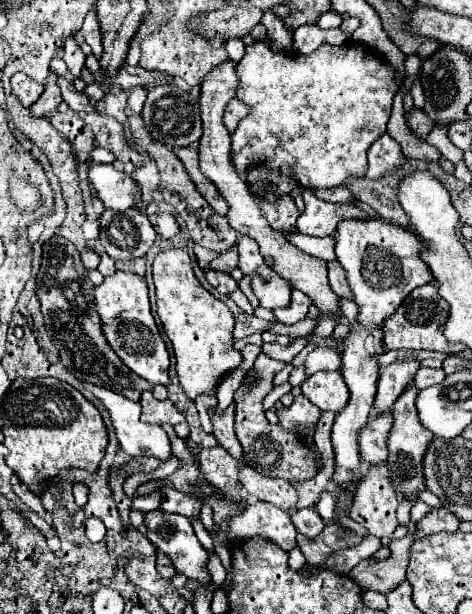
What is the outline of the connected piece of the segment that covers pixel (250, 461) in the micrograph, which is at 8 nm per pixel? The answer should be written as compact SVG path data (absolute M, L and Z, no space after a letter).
M260 354L254 362L254 368L260 374L260 380L254 388L238 388L234 394L234 404L236 404L236 438L240 440L242 448L244 448L244 462L254 468L256 472L270 476L270 478L284 478L288 482L302 482L302 480L310 480L316 472L318 472L318 462L316 462L316 454L298 442L298 438L286 430L282 430L280 426L272 426L266 418L264 418L264 408L262 408L262 400L266 398L268 392L272 392L274 384L274 376L286 366L286 362L274 360L266 354Z

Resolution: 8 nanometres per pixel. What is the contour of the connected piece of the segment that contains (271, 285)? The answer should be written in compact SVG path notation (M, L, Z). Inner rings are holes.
M242 236L242 240L238 240L236 248L240 254L238 268L242 270L244 276L250 278L250 286L252 286L256 298L260 300L260 306L272 310L272 308L280 308L280 306L288 304L292 288L288 286L286 280L282 280L278 274L274 274L266 266L264 258L258 252L258 244L254 240L250 240L248 236Z

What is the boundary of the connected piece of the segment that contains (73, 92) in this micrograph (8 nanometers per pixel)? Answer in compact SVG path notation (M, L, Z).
M58 76L58 86L62 92L62 100L74 110L74 112L94 112L94 102L88 100L84 94L80 94L72 82L68 82L66 78Z

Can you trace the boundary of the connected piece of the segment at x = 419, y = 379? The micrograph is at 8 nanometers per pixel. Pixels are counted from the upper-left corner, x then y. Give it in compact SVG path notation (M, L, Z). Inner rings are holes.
M420 368L414 376L414 386L418 390L422 388L428 388L428 386L434 386L434 384L440 384L442 380L446 378L446 374L442 370L432 370L432 368Z

